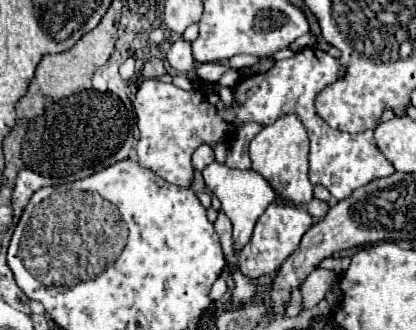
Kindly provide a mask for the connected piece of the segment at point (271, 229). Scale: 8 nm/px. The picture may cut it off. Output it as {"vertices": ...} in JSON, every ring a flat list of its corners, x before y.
{"vertices":[[273,202,257,220,257,226,253,228,253,236,249,240,249,244,239,252,235,254,233,252,233,238,231,238,231,228,221,228,221,226,231,226,229,218,219,212,217,216,217,222,215,222,215,230,219,234,219,240,221,240,221,246,225,250,225,256,227,256,227,262,229,266,239,266,241,272,247,276,247,278,259,278,259,276,269,276,273,274,281,262,293,252,297,250,299,242,301,242,301,236,311,228,313,224,313,218,309,216,309,212,305,208,299,208,295,204,283,204,283,202]]}

